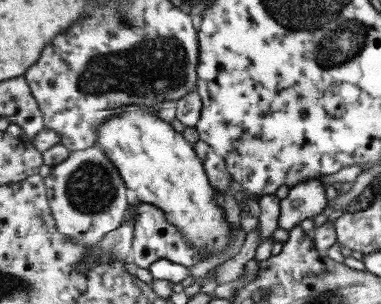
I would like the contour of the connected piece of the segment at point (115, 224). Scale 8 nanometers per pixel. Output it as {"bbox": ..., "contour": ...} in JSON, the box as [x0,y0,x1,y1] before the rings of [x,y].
{"bbox":[45,146,132,245],"contour":[[[98,146],[71,152],[64,162],[51,168],[45,183],[57,230],[87,245],[98,245],[109,232],[122,226],[132,205],[119,168]]]}

